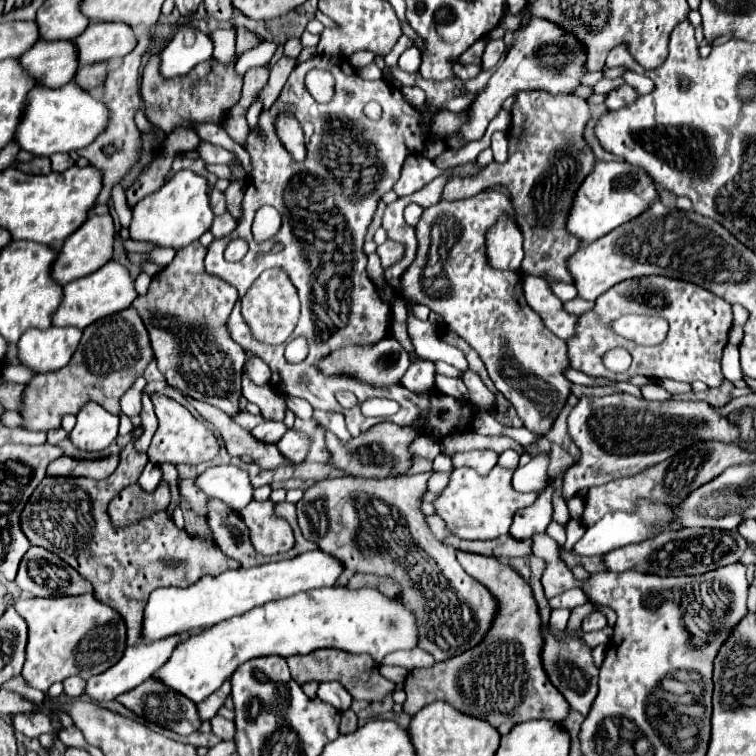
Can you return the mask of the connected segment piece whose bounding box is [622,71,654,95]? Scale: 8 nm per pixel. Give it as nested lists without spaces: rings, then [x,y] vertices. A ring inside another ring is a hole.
[[[628,71],[628,73],[624,73],[622,77],[624,77],[626,83],[630,83],[640,95],[646,95],[646,93],[650,93],[650,91],[654,89],[654,83],[652,83],[648,77],[642,77],[642,75],[638,75],[638,73]]]

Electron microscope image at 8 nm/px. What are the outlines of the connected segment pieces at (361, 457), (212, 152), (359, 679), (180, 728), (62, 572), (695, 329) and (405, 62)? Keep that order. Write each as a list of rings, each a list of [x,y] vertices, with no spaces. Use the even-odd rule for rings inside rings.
[[[378,423],[370,427],[366,433],[350,439],[350,441],[340,441],[334,433],[326,431],[326,449],[330,453],[330,465],[336,469],[342,469],[354,477],[374,477],[374,479],[386,479],[386,477],[400,477],[412,467],[412,453],[408,447],[412,441],[420,435],[420,429],[410,425],[410,427],[400,427],[396,423]]]
[[[201,141],[198,146],[198,151],[202,155],[202,159],[206,163],[222,163],[222,165],[232,165],[236,161],[236,155],[232,151],[226,151],[220,146],[213,145],[211,143],[206,143]]]
[[[318,649],[314,653],[308,653],[306,657],[288,657],[288,667],[292,673],[292,679],[298,685],[304,685],[304,681],[316,681],[316,683],[324,683],[324,681],[338,681],[342,683],[348,693],[354,699],[364,699],[364,701],[382,701],[386,693],[394,691],[394,683],[384,679],[378,673],[378,663],[372,661],[372,657],[366,657],[366,653],[354,655],[354,653],[342,653],[340,649]]]
[[[148,679],[146,683],[138,685],[130,693],[122,693],[118,697],[118,701],[126,709],[130,709],[138,717],[142,717],[144,721],[154,723],[154,725],[160,725],[164,729],[170,729],[170,731],[174,731],[178,735],[190,735],[190,733],[198,731],[200,725],[202,725],[202,721],[198,717],[196,703],[190,701],[188,697],[182,697],[180,693],[174,693],[174,689],[166,689],[166,685],[162,685],[162,681],[158,681],[158,679]]]
[[[30,547],[26,551],[18,569],[16,585],[34,597],[66,597],[92,591],[90,581],[42,547]]]
[[[640,277],[640,279],[630,279],[630,281],[622,281],[618,285],[614,285],[612,289],[608,289],[604,295],[600,295],[596,299],[596,307],[588,313],[584,313],[578,321],[578,335],[572,337],[568,341],[568,353],[570,353],[570,365],[586,375],[592,377],[608,377],[614,381],[628,381],[632,375],[646,375],[650,379],[674,379],[674,381],[704,381],[708,387],[720,387],[724,381],[724,375],[720,371],[720,361],[722,361],[722,351],[728,345],[728,331],[732,327],[732,309],[730,305],[716,297],[714,293],[694,285],[694,283],[686,283],[686,281],[678,281],[678,279],[668,279],[668,277]],[[628,313],[640,313],[640,315],[658,315],[664,317],[670,323],[670,333],[666,337],[664,343],[654,345],[654,347],[644,347],[644,345],[636,345],[636,343],[628,343],[628,347],[624,347],[626,341],[620,341],[616,333],[612,333],[610,329],[610,321],[618,319],[622,315]],[[612,347],[624,347],[630,355],[632,355],[632,365],[628,367],[628,371],[624,373],[614,373],[608,367],[604,367],[602,357],[606,351],[610,351]]]
[[[414,45],[408,47],[398,59],[398,67],[406,73],[416,73],[418,67],[420,67],[420,51]]]

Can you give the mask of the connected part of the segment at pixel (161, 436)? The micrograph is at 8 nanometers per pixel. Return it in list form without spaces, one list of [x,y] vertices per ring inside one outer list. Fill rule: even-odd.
[[[152,397],[156,415],[158,415],[158,431],[150,443],[148,459],[154,465],[160,463],[202,463],[210,461],[218,455],[218,441],[216,437],[180,403],[168,399],[168,397]]]

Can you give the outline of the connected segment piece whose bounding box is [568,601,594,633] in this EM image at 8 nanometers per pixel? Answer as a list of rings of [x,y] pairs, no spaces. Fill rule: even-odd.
[[[587,601],[584,605],[579,606],[578,609],[572,611],[572,617],[568,621],[568,631],[574,631],[574,633],[580,633],[580,625],[582,625],[582,619],[594,610],[594,606]]]

